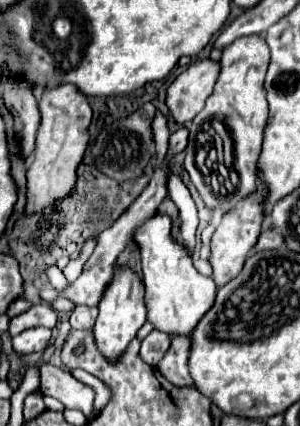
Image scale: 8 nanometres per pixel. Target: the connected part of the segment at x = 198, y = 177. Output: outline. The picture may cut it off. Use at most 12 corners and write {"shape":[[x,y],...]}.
{"shape":[[269,47],[223,49],[185,169],[223,213],[257,191]]}

